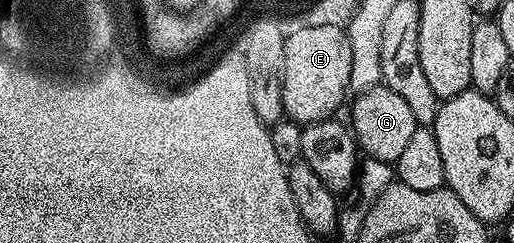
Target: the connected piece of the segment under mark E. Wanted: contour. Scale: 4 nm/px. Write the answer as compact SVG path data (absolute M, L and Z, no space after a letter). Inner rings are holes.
M301 25L291 32L285 53L285 81L283 82L283 109L292 123L306 125L330 119L349 95L353 49L342 26Z

